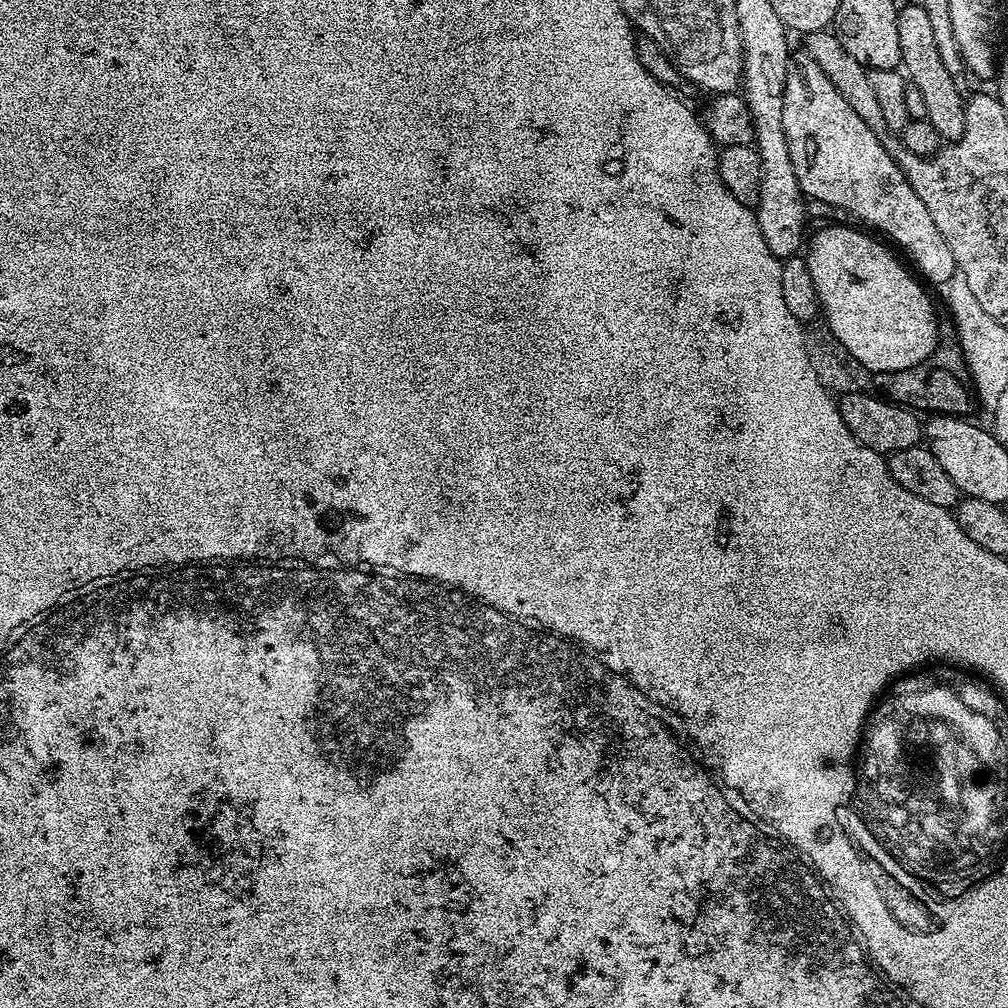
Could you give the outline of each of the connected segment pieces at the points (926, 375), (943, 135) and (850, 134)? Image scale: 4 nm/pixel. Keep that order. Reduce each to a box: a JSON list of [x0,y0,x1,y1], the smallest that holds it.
[[875,322,974,417],[898,2,966,142],[782,54,956,285]]

